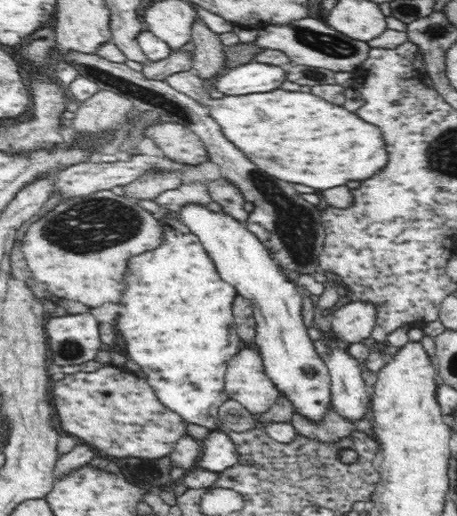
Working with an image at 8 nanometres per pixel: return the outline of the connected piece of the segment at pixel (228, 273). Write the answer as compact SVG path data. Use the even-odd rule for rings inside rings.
M185 204L179 218L202 242L220 277L233 285L237 294L250 300L256 322L254 342L260 352L265 375L280 393L287 396L296 412L311 423L321 423L332 405L331 379L307 333L301 310L301 289L285 277L269 249L244 223L222 211L209 210L205 204Z

